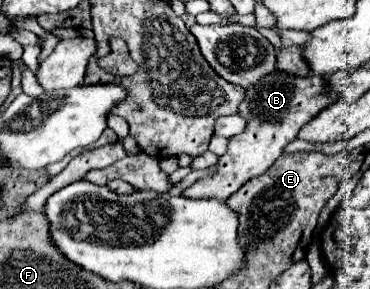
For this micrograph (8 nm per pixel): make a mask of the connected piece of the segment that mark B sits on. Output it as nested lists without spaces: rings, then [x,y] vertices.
[[[278,69],[272,75],[262,77],[256,85],[246,89],[244,101],[238,105],[238,115],[246,119],[246,129],[240,135],[230,137],[228,153],[218,159],[218,171],[212,177],[200,179],[182,195],[186,197],[216,197],[226,201],[236,193],[246,181],[262,175],[284,151],[284,147],[296,139],[298,131],[314,119],[322,109],[332,105],[338,99],[336,93],[328,93],[328,81],[320,75],[298,77],[282,73]]]

